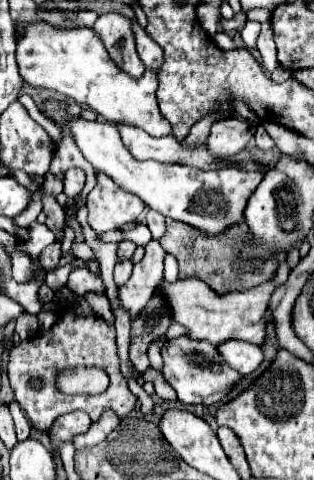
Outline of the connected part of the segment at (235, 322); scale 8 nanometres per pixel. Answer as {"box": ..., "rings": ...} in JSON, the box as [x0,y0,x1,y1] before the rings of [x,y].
{"box":[156,262,290,344],"rings":[[[286,262],[280,264],[278,274],[274,282],[264,282],[258,288],[250,288],[244,292],[228,292],[228,294],[216,294],[206,282],[198,278],[184,278],[176,282],[160,282],[156,286],[156,294],[162,296],[166,306],[170,308],[172,320],[182,324],[188,332],[188,338],[194,340],[206,340],[210,344],[220,344],[224,340],[246,340],[252,344],[262,344],[264,342],[264,314],[268,308],[270,294],[288,278],[290,266]]]}

